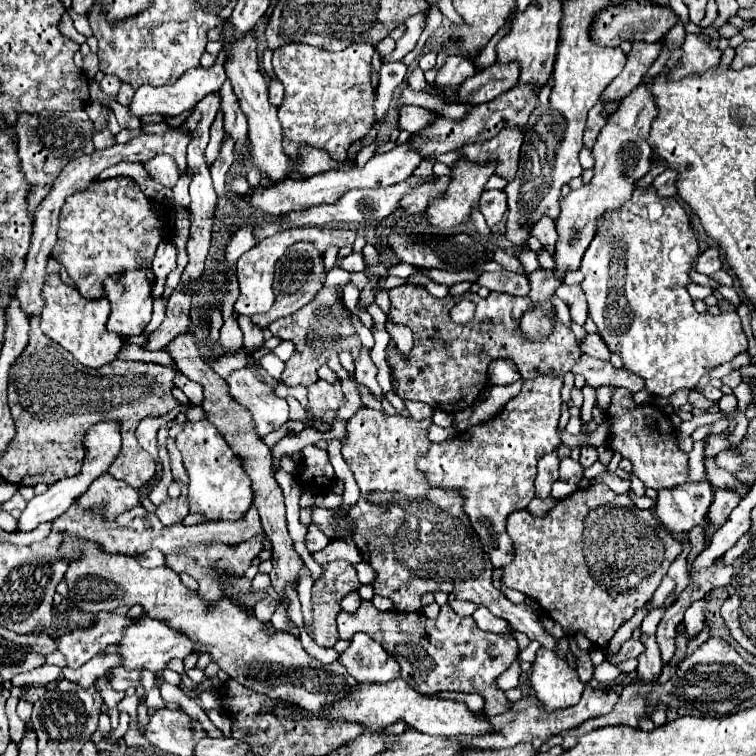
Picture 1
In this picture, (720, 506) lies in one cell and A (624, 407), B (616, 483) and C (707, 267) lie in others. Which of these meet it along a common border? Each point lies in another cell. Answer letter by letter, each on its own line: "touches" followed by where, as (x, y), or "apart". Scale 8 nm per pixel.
A: apart
B: apart
C: apart

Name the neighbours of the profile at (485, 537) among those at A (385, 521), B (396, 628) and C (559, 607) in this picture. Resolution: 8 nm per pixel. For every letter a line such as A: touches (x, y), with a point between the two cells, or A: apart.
A: touches (462, 504)
B: apart
C: touches (509, 535)

